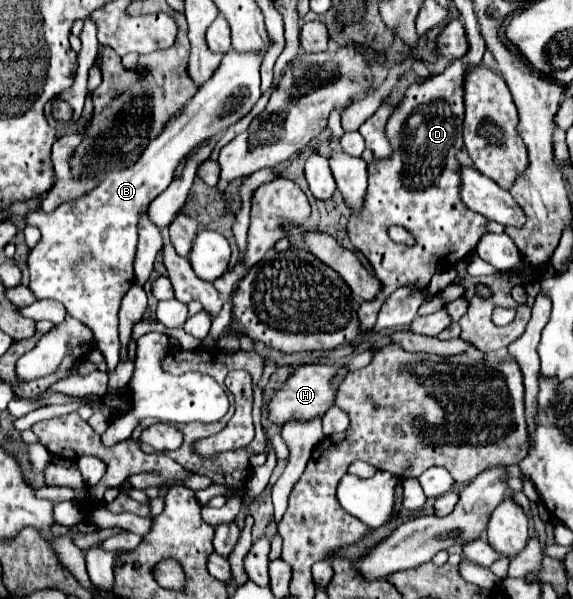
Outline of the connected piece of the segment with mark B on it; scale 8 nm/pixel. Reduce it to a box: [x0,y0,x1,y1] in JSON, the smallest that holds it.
[27,51,263,371]

